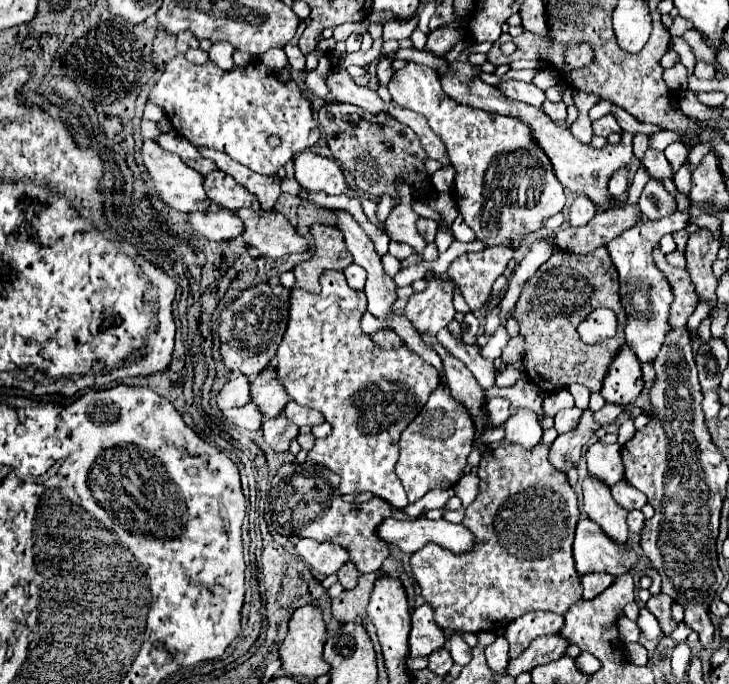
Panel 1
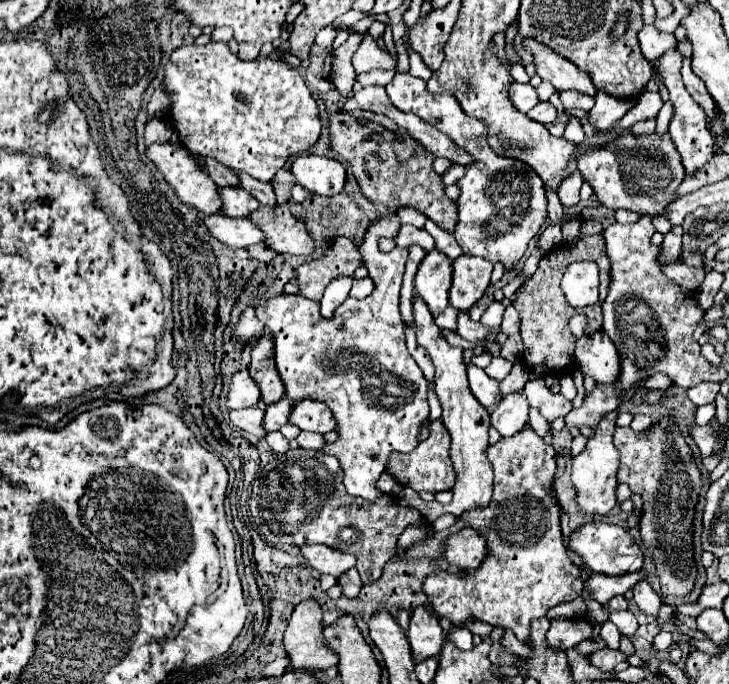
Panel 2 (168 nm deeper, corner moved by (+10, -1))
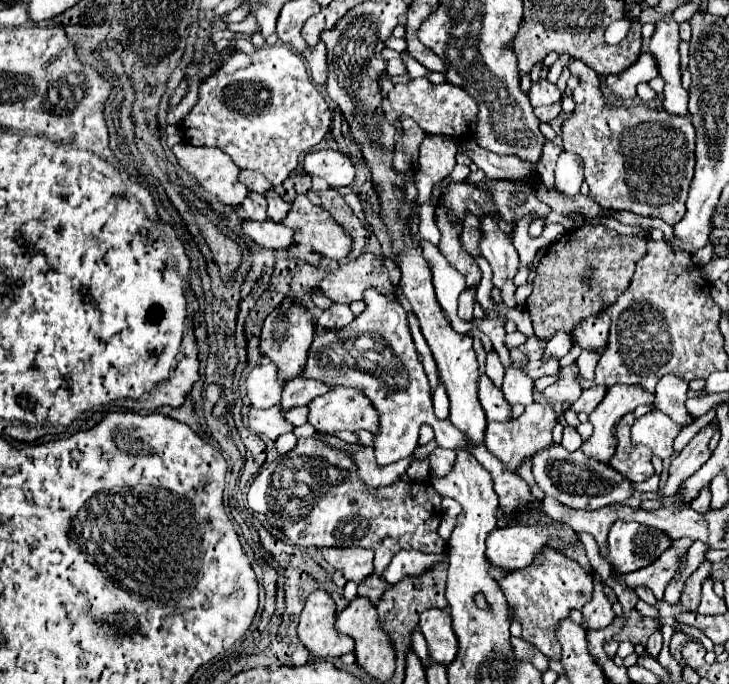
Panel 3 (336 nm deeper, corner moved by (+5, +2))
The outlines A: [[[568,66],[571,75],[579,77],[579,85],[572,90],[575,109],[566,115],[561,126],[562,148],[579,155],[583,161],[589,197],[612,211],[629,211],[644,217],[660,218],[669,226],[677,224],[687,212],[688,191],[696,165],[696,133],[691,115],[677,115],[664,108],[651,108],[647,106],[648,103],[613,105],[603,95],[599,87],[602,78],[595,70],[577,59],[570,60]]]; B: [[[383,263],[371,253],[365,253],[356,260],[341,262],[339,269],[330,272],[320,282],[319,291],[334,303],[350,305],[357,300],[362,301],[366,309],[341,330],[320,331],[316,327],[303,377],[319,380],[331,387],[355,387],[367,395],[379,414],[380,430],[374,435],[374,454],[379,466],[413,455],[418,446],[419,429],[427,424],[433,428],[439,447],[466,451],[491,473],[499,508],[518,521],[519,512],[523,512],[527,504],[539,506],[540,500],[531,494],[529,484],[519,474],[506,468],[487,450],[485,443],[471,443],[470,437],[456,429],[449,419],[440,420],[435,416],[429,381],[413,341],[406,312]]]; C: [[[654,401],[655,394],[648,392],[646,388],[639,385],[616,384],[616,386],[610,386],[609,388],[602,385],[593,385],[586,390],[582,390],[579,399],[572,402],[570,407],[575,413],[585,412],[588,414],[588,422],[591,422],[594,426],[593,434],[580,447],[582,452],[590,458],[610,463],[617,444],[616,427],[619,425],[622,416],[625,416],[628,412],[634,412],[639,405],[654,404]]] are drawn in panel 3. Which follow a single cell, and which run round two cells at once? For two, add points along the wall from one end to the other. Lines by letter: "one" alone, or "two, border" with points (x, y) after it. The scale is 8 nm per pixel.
A: one
B: two, border (396, 298), (388, 298), (371, 286), (363, 294), (363, 301)
C: two, border (607, 388), (603, 397), (589, 414)

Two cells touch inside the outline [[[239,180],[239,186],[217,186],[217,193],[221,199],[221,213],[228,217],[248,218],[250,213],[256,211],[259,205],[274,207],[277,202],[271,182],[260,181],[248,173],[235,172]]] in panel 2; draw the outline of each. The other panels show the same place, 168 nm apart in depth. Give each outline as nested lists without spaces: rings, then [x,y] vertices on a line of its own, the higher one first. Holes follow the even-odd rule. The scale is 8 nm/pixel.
[[[235,172],[239,180],[239,187],[250,193],[261,205],[274,207],[277,202],[271,182],[260,181],[248,173]]]
[[[217,186],[221,199],[221,213],[228,217],[248,218],[261,205],[250,193],[239,186]]]

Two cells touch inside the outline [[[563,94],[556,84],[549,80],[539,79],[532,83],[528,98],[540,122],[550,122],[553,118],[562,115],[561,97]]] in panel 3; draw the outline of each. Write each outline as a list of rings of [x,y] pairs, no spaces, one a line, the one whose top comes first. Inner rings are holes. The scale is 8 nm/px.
[[[539,79],[537,82],[532,83],[528,98],[531,107],[537,107],[560,102],[563,94],[555,83],[551,83],[549,80]]]
[[[555,102],[555,104],[548,104],[548,105],[542,105],[533,107],[533,112],[535,116],[537,116],[537,119],[540,120],[540,122],[550,122],[550,120],[553,120],[553,118],[560,117],[562,114],[562,106],[560,102]]]

